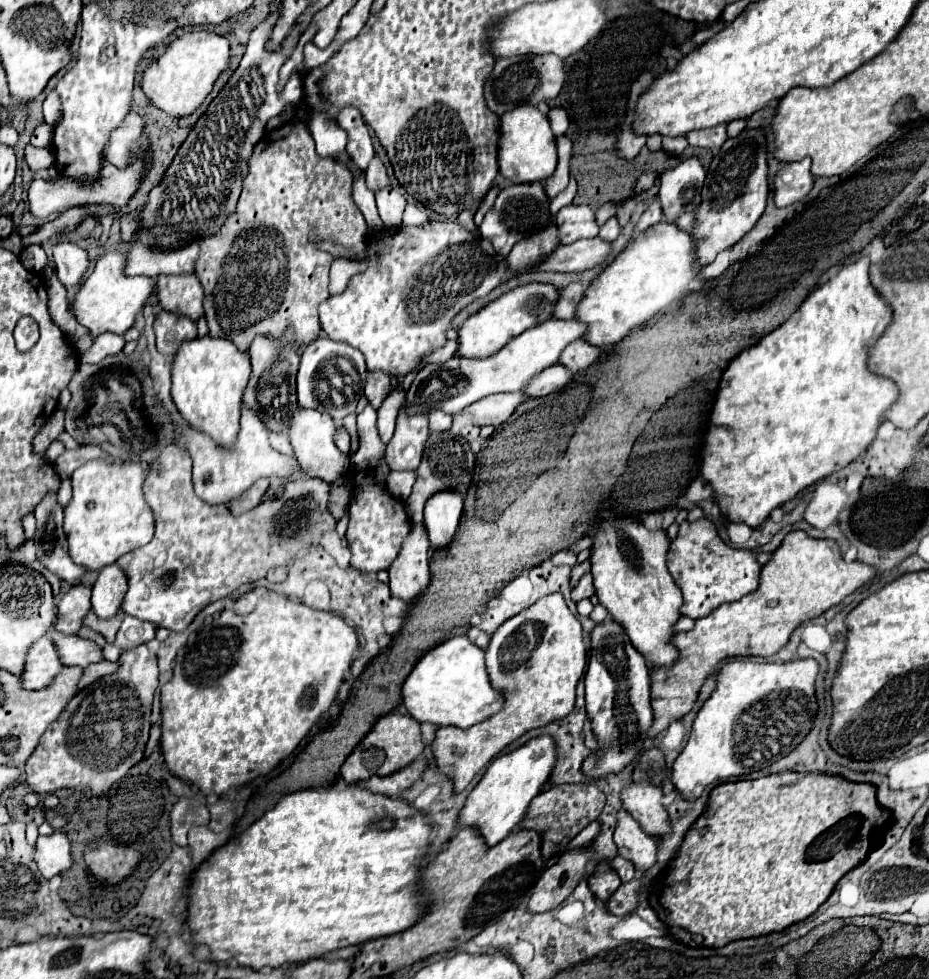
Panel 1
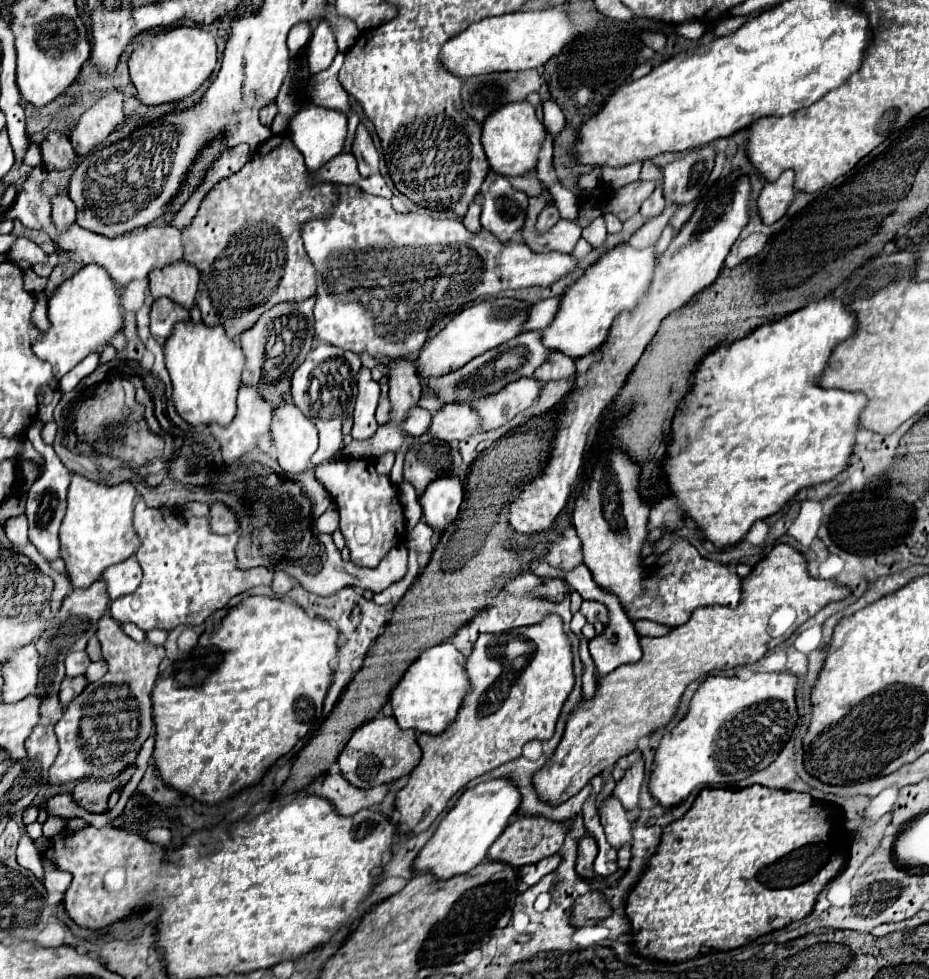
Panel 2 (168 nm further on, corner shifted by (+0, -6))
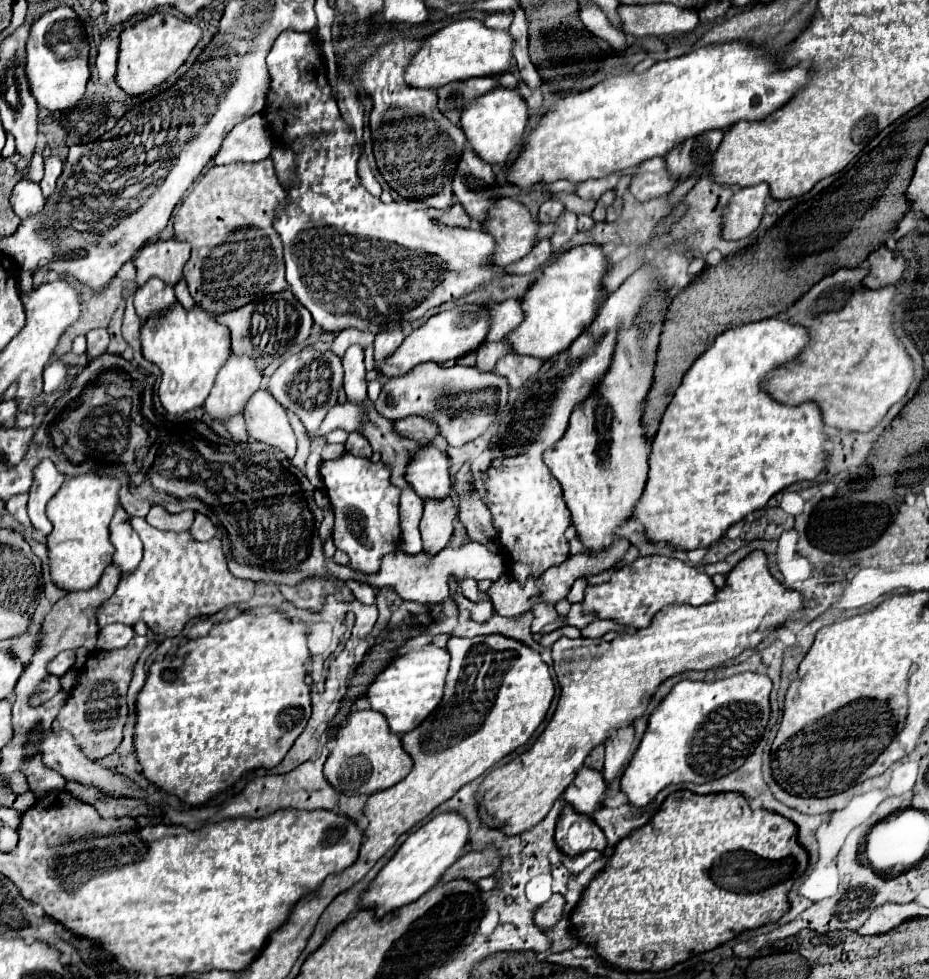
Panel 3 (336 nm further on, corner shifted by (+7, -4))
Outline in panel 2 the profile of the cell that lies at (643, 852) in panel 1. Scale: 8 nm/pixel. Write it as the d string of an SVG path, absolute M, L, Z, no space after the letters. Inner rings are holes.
M610 796L604 802L604 808L600 808L600 822L604 826L606 838L612 848L622 848L624 844L634 842L632 820L624 810L624 806L614 796Z

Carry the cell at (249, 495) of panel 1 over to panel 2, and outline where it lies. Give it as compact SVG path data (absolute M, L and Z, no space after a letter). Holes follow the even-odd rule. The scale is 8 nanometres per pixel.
M222 502L210 504L210 524L212 524L212 532L216 534L232 534L240 528L236 512L232 512L232 508L228 508Z

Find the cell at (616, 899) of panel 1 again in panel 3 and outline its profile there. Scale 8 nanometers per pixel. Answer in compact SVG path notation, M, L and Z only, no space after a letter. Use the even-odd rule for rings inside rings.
M553 894L545 904L541 904L535 914L533 914L533 922L535 926L541 926L543 930L551 928L553 924L557 924L557 920L561 918L565 906L565 898L561 894Z

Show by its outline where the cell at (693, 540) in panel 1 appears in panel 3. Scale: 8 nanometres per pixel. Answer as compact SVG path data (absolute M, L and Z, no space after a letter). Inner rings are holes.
M641 556L633 564L617 570L609 582L585 588L581 602L585 614L595 614L601 620L613 620L623 626L645 628L653 616L669 604L691 604L701 606L715 598L717 588L705 572L697 572L695 566L687 566L677 558L667 556Z

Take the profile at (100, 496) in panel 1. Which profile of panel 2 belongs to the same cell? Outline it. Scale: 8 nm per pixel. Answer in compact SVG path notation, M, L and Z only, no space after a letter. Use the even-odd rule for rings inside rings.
M80 474L72 476L68 488L68 510L60 528L60 552L74 588L88 588L92 582L100 580L108 566L124 562L140 548L140 538L132 522L136 498L138 492L132 482L106 486Z

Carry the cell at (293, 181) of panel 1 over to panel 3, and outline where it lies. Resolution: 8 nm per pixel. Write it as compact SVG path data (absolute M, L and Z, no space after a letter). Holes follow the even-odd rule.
M271 158L261 162L211 166L209 172L205 172L191 188L175 216L175 236L177 240L191 244L191 258L183 268L183 276L197 306L205 308L209 314L219 314L245 306L255 298L255 294L273 294L287 288L283 246L281 238L277 238L277 232L273 230L273 216L279 202L285 204L285 190L275 176Z

